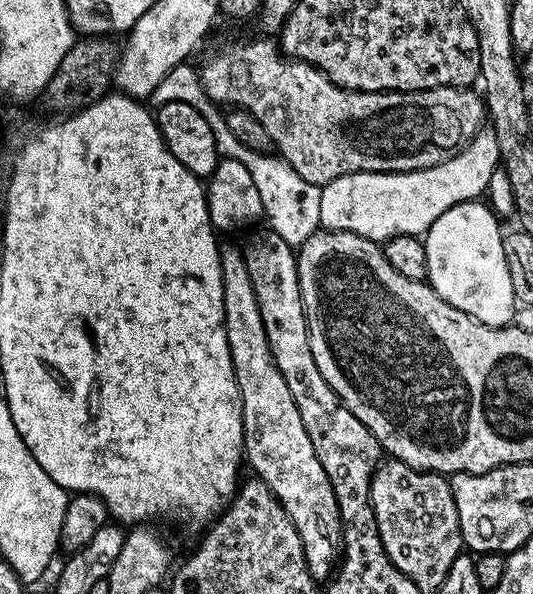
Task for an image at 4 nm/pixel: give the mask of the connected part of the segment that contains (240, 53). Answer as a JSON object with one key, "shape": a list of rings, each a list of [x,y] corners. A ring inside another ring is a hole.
{"shape":[[[261,39],[265,40],[245,40],[242,44],[229,44],[226,48],[215,49],[202,64],[199,64],[201,86],[207,94],[207,98],[212,100],[214,104],[232,106],[234,109],[251,113],[263,126],[263,130],[267,130],[267,134],[273,139],[274,149],[279,153],[281,159],[285,160],[300,176],[307,178],[307,182],[312,184],[322,186],[331,182],[332,179],[356,172],[409,172],[433,167],[451,159],[486,123],[487,113],[484,99],[477,92],[476,96],[472,87],[428,88],[422,92],[356,92],[355,90],[347,90],[341,88],[335,82],[331,82],[327,78],[327,74],[323,74],[315,65],[285,55],[274,41],[273,44],[269,41],[272,39]]]}

